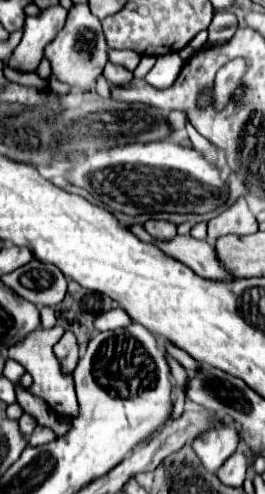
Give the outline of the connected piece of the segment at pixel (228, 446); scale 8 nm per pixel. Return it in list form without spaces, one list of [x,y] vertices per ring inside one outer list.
[[[227,419],[221,427],[203,433],[199,439],[193,441],[193,451],[195,455],[201,459],[203,467],[209,473],[217,473],[219,467],[235,453],[239,445],[239,437],[237,437],[237,429],[233,425],[231,419]]]

